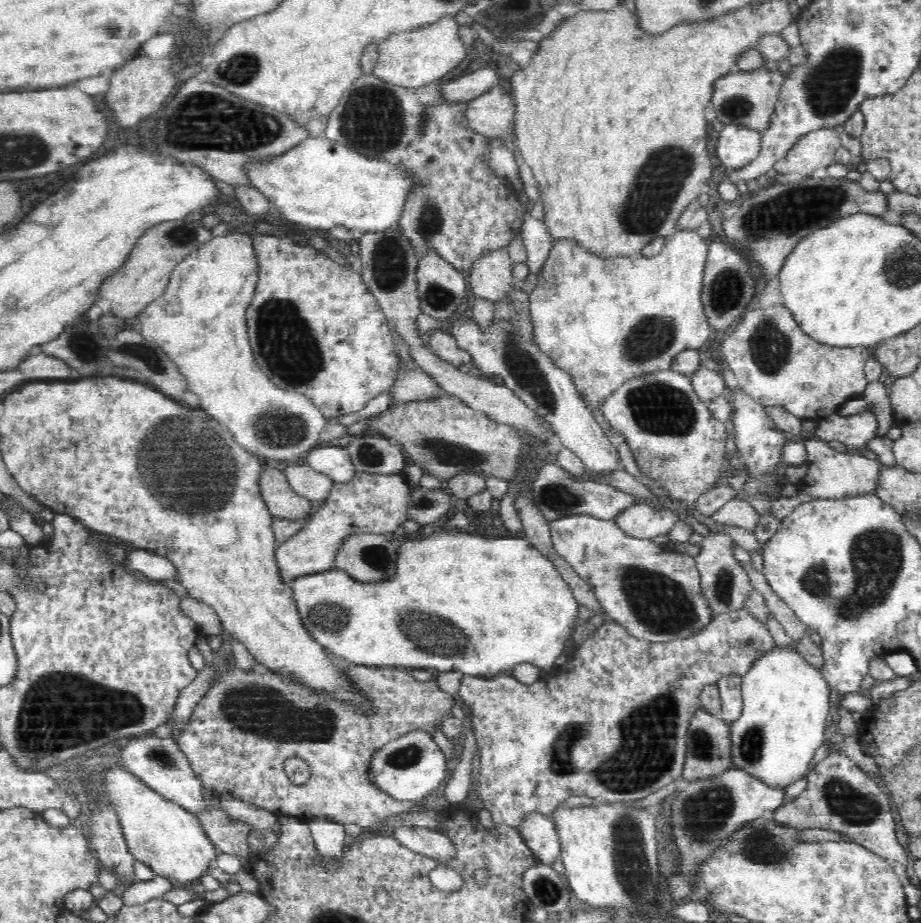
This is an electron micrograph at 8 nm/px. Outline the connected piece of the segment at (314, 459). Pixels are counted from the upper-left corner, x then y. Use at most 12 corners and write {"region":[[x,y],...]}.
{"region":[[318,445],[305,463],[335,483],[357,473],[347,449]]}

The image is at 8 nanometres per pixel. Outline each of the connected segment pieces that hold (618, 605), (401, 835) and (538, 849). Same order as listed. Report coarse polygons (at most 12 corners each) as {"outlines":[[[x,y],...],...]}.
{"outlines":[[[612,519],[549,525],[554,550],[632,638],[713,622],[690,555]],[[396,823],[394,838],[445,864],[455,856],[446,835]],[[528,812],[517,829],[538,862],[562,847],[551,815]]]}

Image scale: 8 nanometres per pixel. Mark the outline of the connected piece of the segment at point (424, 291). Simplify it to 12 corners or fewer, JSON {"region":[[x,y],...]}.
{"region":[[430,250],[416,277],[422,314],[441,323],[467,294],[466,275]]}

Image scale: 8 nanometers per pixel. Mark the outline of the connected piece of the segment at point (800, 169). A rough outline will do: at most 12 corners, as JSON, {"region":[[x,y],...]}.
{"region":[[823,128],[798,140],[779,174],[815,176],[836,163],[841,140]]}

